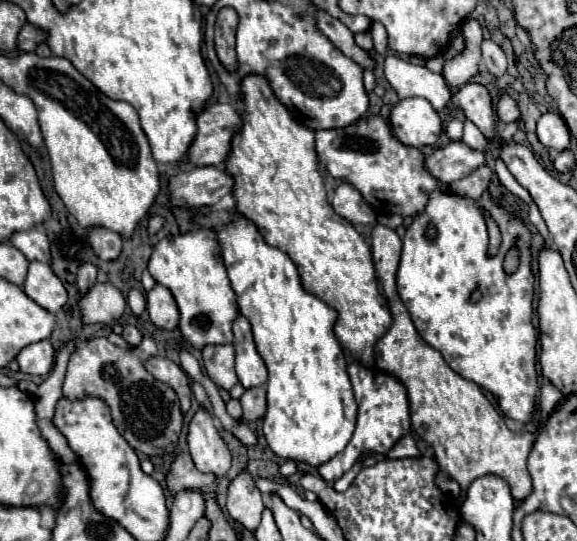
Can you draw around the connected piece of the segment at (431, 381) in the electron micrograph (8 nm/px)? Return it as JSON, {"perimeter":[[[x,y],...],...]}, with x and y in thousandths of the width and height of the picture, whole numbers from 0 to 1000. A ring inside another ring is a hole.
{"perimeter":[[[652,414],[645,425],[645,473],[683,588],[676,610],[652,636],[652,677],[655,684],[679,691],[704,717],[714,795],[752,828],[763,872],[797,895],[797,932],[804,928],[808,906],[818,887],[842,876],[873,884],[884,895],[891,924],[905,928],[922,909],[922,884],[912,865],[912,850],[922,832],[925,806],[915,799],[891,802],[887,795],[880,795],[873,773],[846,743],[835,717],[818,702],[790,691],[769,669],[763,651],[756,651],[728,625],[704,566],[686,540],[686,499],[693,484],[693,466],[697,444],[686,425]]]}

